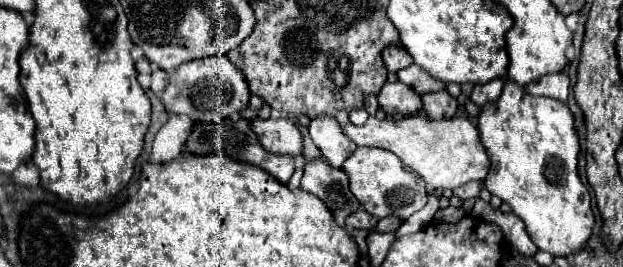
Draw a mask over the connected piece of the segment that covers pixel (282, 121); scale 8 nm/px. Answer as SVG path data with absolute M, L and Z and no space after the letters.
M293 117L253 119L251 121L261 145L275 155L289 155L299 159L303 155L303 135Z

